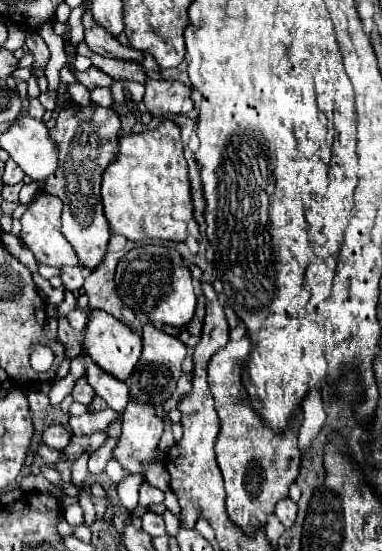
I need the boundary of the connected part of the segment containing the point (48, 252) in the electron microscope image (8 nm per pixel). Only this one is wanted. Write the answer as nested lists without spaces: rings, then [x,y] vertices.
[[[40,195],[36,201],[30,203],[28,211],[20,217],[22,231],[20,239],[22,243],[34,253],[38,263],[52,265],[52,267],[84,267],[80,259],[76,259],[76,251],[72,251],[72,245],[66,241],[66,237],[60,231],[60,215],[62,215],[62,201],[54,195]]]

